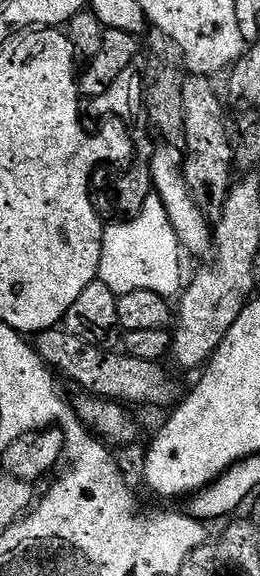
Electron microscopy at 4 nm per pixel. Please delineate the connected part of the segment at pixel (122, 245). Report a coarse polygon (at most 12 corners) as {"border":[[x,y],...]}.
{"border":[[153,193],[104,230],[98,282],[175,297],[179,238]]}

